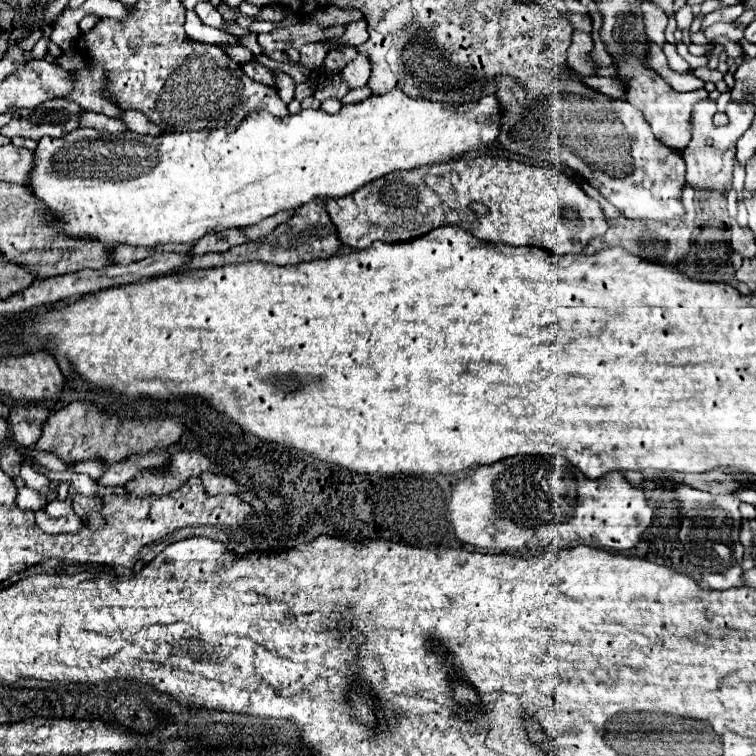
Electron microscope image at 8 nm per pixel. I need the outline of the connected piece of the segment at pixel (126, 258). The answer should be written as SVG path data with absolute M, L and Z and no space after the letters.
M121 244L113 252L115 264L129 264L129 262L141 260L145 256L147 256L147 248L143 248L143 246L127 246L127 244Z

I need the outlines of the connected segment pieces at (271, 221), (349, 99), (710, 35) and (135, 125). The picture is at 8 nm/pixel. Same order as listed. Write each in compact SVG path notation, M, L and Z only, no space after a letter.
M279 212L277 216L271 216L271 218L265 218L265 220L261 220L259 224L253 224L253 226L249 226L249 228L245 228L245 234L249 236L249 240L261 240L261 238L265 238L275 226L279 226L281 222L285 222L289 216L291 216L293 212Z
M361 86L361 88L355 88L355 90L349 90L349 94L343 98L343 104L353 104L353 102L361 102L365 98L369 98L373 92L367 88L367 86Z
M713 24L711 28L705 30L705 38L713 42L715 38L727 38L731 42L737 42L743 38L745 26L735 26L735 24Z
M137 110L125 112L123 122L127 124L127 128L129 128L131 132L137 132L137 134L149 134L149 136L159 136L159 134L161 134L159 126L153 124L145 114L141 114L141 112L137 112Z

